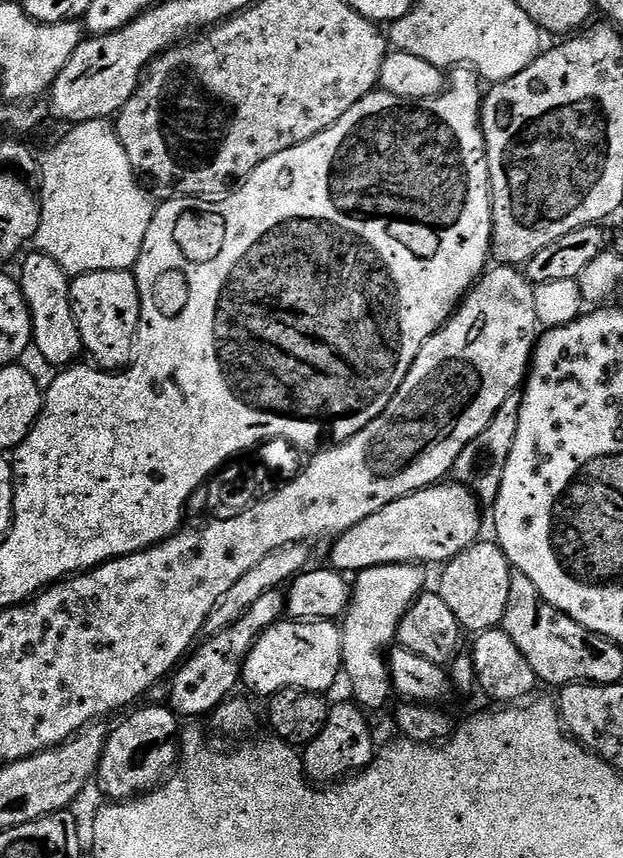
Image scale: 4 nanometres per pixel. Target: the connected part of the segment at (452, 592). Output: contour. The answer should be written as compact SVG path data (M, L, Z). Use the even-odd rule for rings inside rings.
M484 538L462 550L443 565L438 591L450 605L454 618L458 618L465 633L479 634L503 625L506 602L510 602L510 582L513 567L500 545Z

